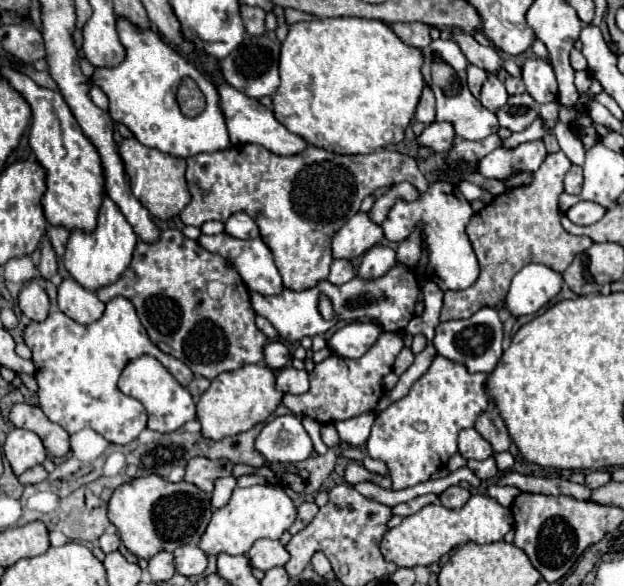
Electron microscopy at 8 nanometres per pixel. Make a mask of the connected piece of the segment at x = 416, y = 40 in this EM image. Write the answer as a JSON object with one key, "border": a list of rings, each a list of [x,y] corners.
{"border":[[[414,22],[414,24],[390,24],[394,28],[394,32],[408,44],[408,46],[414,46],[414,48],[424,48],[432,42],[430,38],[430,28],[420,24],[420,22]]]}

